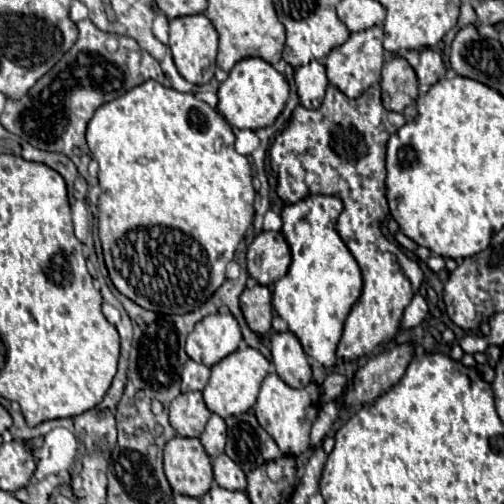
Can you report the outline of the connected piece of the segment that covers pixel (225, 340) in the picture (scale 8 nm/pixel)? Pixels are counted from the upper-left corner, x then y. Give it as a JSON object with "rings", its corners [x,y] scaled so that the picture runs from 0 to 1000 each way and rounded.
{"rings":[[[423,621],[387,645],[371,669],[371,704],[411,728],[462,700],[478,677],[478,653],[458,621]]]}

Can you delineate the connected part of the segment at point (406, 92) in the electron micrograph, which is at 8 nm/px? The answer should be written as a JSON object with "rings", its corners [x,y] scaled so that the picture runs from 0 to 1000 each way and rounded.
{"rings":[[[784,113],[760,129],[760,212],[772,220],[800,220],[827,196],[827,153],[808,117]]]}

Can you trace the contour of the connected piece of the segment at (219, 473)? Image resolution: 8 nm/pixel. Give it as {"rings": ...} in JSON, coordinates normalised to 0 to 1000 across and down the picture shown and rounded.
{"rings":[[[438,899],[435,907],[423,907],[423,938],[427,938],[431,962],[442,970],[482,974],[490,966],[486,938],[446,899]]]}

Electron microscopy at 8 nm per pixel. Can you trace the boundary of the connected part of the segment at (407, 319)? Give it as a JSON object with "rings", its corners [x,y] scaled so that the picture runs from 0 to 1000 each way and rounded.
{"rings":[[[823,585],[823,589],[815,593],[815,601],[804,609],[792,649],[796,649],[796,653],[819,653],[819,649],[835,645],[835,641],[847,633],[847,625],[851,625],[851,613],[847,613],[843,593],[839,593],[835,585]]]}

